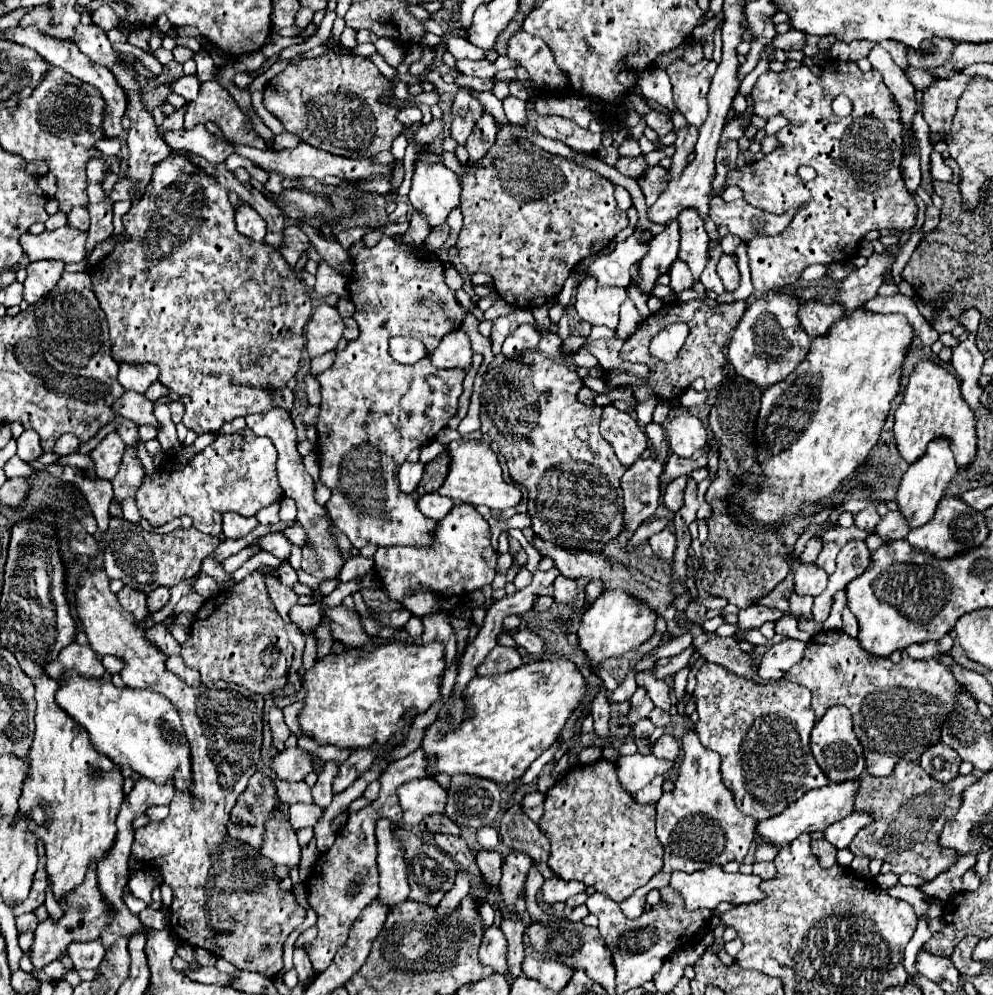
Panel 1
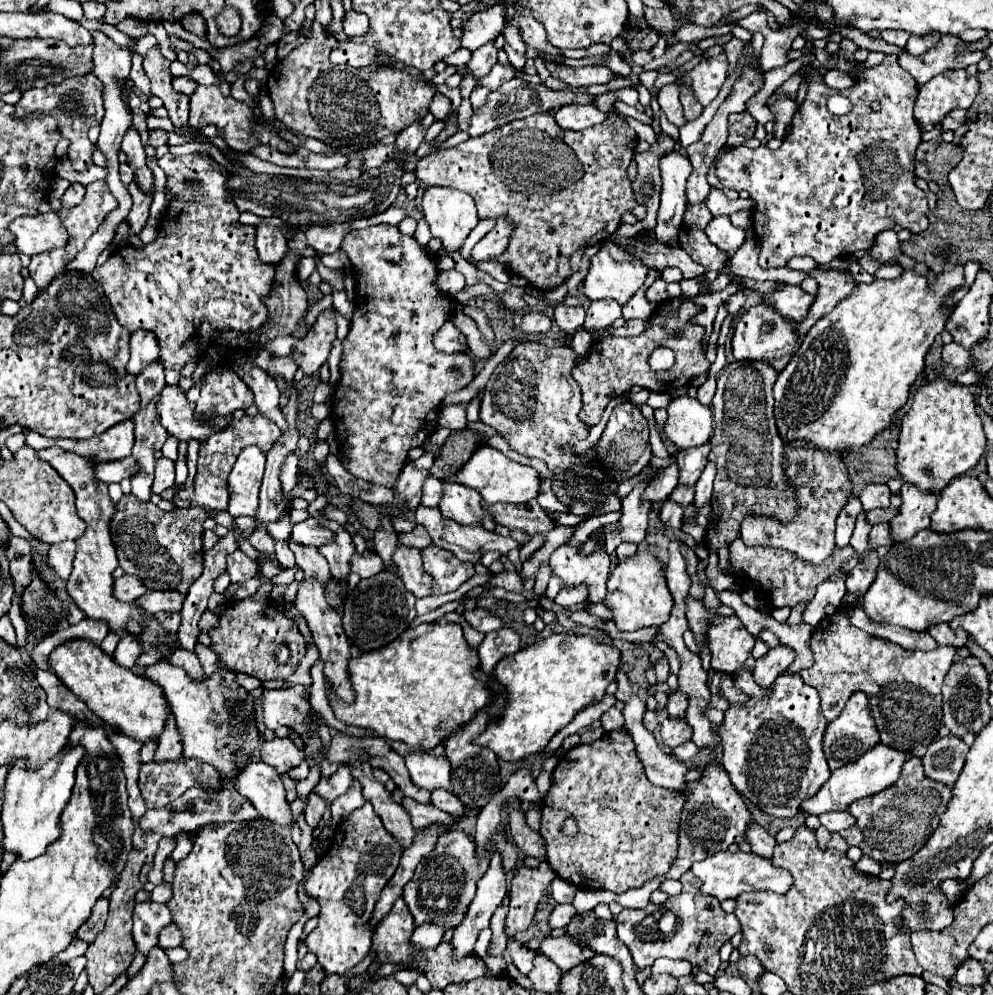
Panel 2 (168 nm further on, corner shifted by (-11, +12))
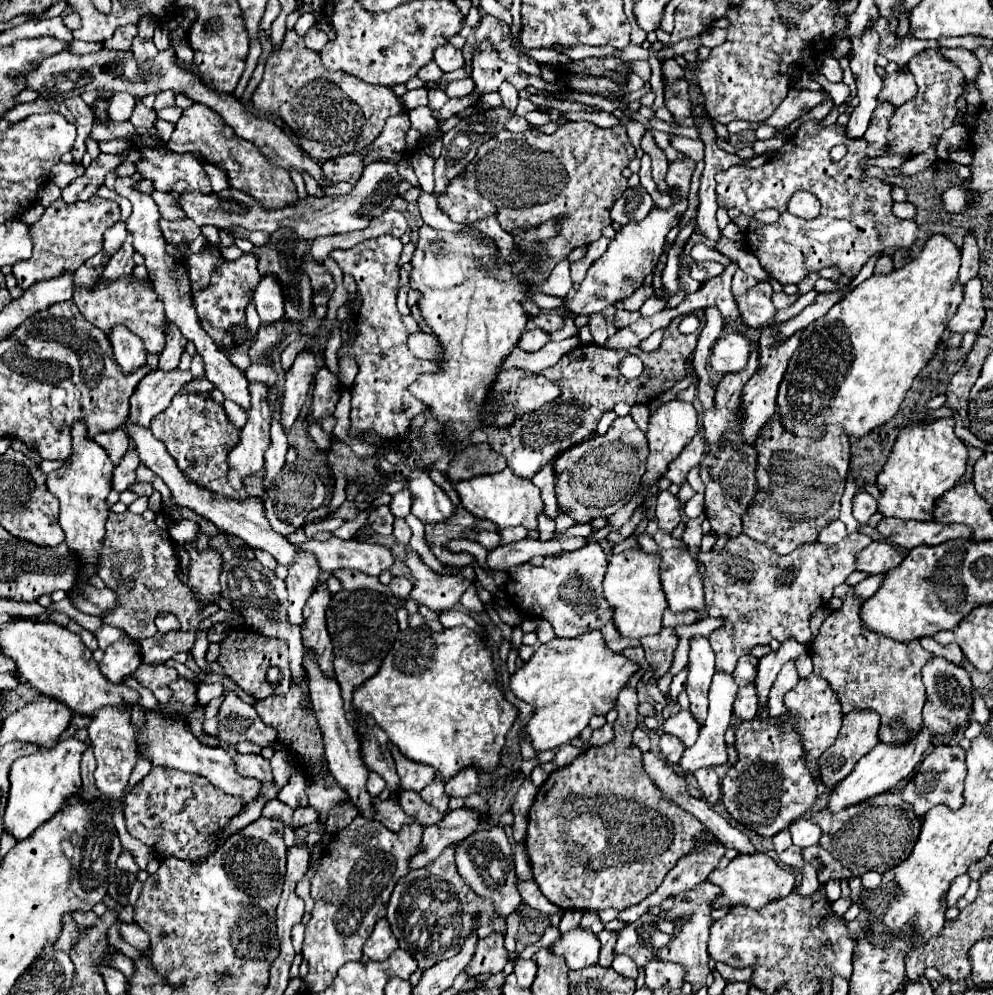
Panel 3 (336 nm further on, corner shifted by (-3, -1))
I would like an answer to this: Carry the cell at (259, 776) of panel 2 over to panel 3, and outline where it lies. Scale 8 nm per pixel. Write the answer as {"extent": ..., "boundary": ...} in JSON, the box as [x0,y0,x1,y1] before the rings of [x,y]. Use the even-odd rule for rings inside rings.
{"extent":[135,676,261,804],"boundary":[[[179,676],[177,680],[171,682],[173,696],[167,704],[157,704],[157,708],[145,712],[145,722],[143,726],[135,732],[135,744],[137,744],[137,756],[149,760],[153,766],[163,766],[163,768],[173,768],[181,772],[191,772],[207,778],[215,788],[241,796],[245,804],[251,804],[261,790],[259,780],[251,780],[245,776],[239,776],[235,772],[235,764],[223,748],[209,748],[201,744],[199,738],[195,738],[189,730],[189,718],[193,712],[193,706],[197,704],[197,688],[193,682],[185,680]]]}

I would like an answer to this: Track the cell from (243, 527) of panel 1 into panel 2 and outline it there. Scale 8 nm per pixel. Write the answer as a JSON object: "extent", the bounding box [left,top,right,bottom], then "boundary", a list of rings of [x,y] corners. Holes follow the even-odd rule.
{"extent":[229,447,265,517],"boundary":[[[245,447],[229,475],[229,513],[231,517],[255,517],[259,509],[259,487],[263,481],[265,455],[259,447]]]}

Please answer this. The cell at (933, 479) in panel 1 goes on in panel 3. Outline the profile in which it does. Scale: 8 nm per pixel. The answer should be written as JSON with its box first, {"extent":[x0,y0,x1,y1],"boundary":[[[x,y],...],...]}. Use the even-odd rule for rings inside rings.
{"extent":[855,542,901,576],"boundary":[[[873,542],[855,556],[855,570],[869,576],[887,574],[901,564],[901,554],[885,542]]]}

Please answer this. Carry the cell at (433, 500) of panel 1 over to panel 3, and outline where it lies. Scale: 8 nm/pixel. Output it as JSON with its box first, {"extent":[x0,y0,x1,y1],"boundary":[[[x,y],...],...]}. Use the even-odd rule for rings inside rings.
{"extent":[389,488,411,518],"boundary":[[[407,488],[403,492],[397,492],[393,498],[391,498],[391,504],[389,504],[389,510],[395,518],[405,518],[409,512],[411,512],[411,492],[407,492]]]}

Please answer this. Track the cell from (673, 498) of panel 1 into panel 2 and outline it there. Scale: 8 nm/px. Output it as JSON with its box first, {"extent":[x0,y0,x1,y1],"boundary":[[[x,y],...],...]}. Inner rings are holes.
{"extent":[677,443,709,485],"boundary":[[[703,443],[699,447],[679,451],[677,453],[677,463],[679,463],[679,483],[683,485],[695,485],[701,471],[703,463],[707,463],[707,453],[709,453],[709,443]]]}

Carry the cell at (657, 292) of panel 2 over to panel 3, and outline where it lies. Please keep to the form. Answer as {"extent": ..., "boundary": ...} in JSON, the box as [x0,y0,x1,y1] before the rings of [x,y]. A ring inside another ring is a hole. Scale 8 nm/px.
{"extent":[613,310,639,330],"boundary":[[[617,310],[615,312],[615,322],[613,326],[619,330],[619,328],[625,328],[629,326],[631,322],[635,322],[639,318],[639,312],[627,312],[627,310]]]}

